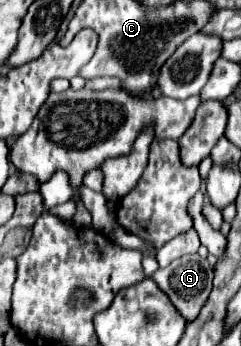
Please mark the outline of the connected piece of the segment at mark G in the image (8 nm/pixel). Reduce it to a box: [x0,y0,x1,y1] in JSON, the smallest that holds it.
[150,254,212,320]

